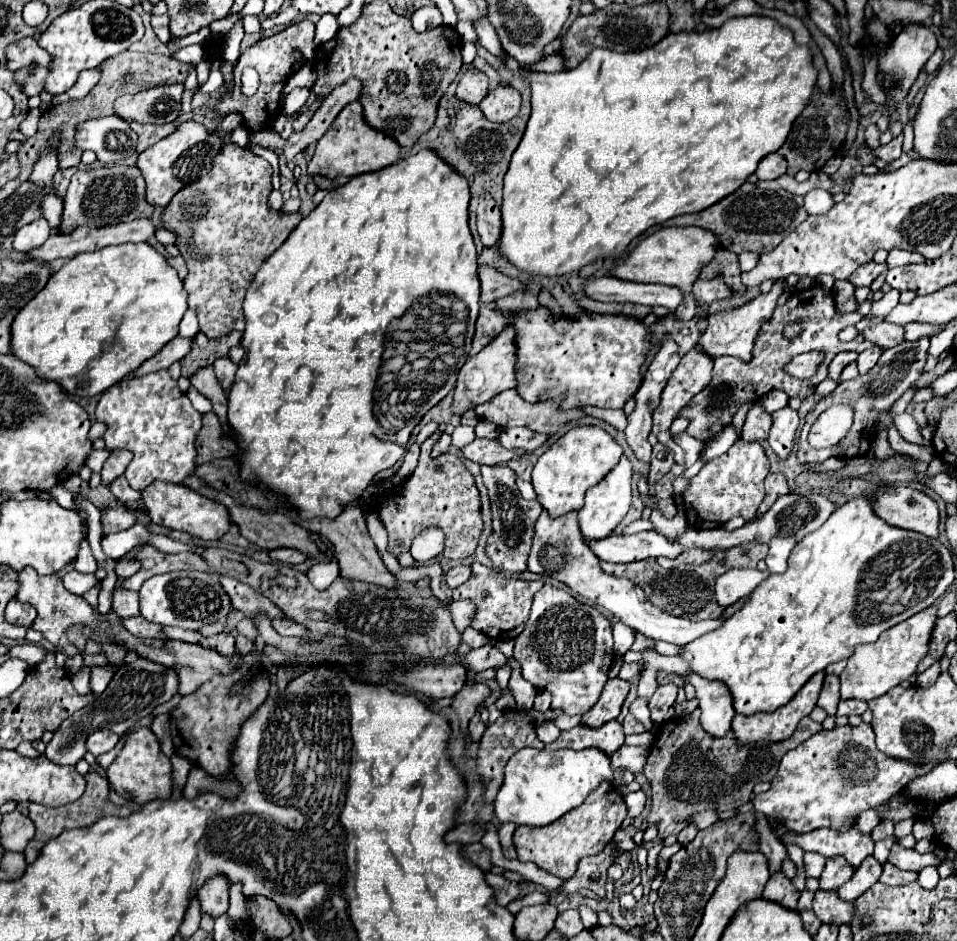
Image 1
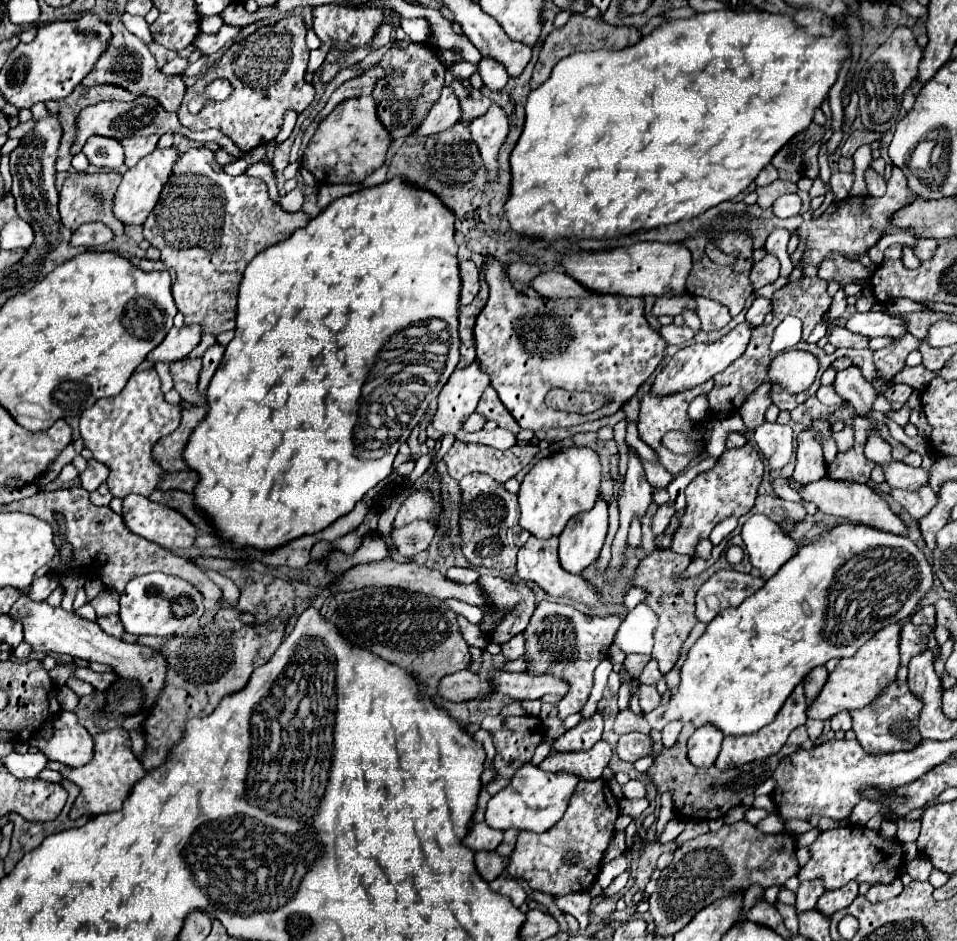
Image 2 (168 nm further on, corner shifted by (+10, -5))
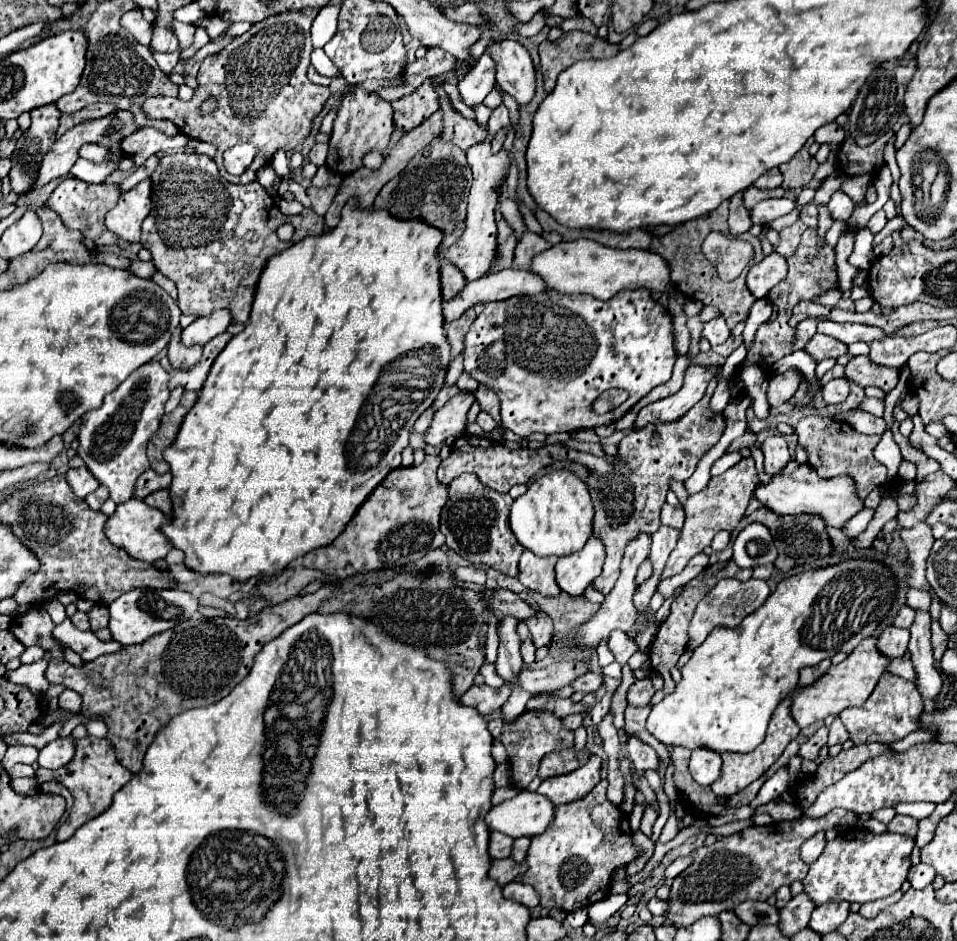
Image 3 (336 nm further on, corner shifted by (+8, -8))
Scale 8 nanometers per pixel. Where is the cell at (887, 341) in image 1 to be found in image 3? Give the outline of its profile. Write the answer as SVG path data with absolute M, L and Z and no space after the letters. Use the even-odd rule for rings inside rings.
M814 334L810 338L810 342L804 346L804 350L814 358L814 362L820 362L824 358L838 358L842 354L846 354L846 344L838 342L836 338L830 336L822 336L822 334Z

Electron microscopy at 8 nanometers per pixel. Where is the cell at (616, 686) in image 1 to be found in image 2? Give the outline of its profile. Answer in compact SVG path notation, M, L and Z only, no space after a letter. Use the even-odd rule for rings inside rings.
M596 711L592 717L582 719L576 727L560 735L554 741L552 751L586 751L602 737L602 729L604 729L604 715L602 711Z

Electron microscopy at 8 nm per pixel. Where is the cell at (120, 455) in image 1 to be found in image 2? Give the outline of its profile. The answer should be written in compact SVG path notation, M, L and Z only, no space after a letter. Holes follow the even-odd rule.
M90 459L86 471L80 473L82 487L84 487L88 493L96 491L106 479L108 479L108 467L104 467L104 463L100 463L100 461L96 461L96 459Z

